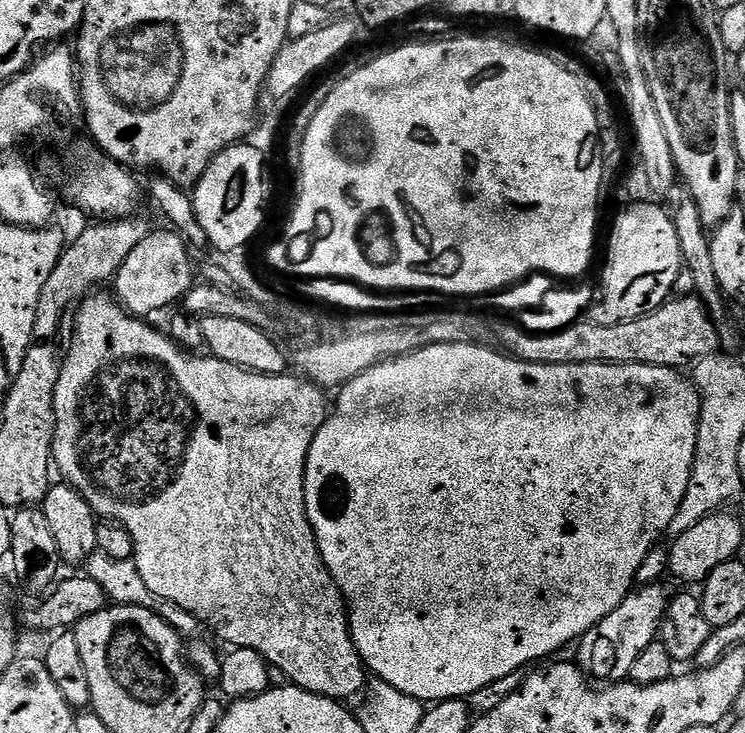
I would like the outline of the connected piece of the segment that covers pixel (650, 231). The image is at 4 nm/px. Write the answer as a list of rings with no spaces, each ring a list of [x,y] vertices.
[[[656,202],[629,203],[627,207],[613,222],[608,236],[604,297],[601,300],[599,297],[586,312],[587,319],[598,326],[614,326],[642,318],[668,303],[682,267],[678,230],[674,230],[669,209],[659,208]]]

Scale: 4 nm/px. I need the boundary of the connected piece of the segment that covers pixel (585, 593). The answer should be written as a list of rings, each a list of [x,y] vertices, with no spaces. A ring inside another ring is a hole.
[[[478,343],[478,344],[431,344],[431,345],[430,345],[430,346],[426,346],[426,347],[425,347],[425,348],[419,348],[419,349],[418,349],[418,350],[414,350],[414,351],[413,351],[413,352],[411,352],[411,353],[410,353],[410,354],[406,354],[406,355],[405,355],[405,356],[396,356],[396,357],[394,357],[394,358],[393,358],[393,360],[384,360],[384,361],[382,361],[382,363],[381,363],[381,364],[376,364],[376,365],[375,365],[375,366],[373,366],[373,367],[372,367],[372,368],[370,368],[370,369],[368,369],[368,370],[366,370],[366,371],[365,371],[365,372],[363,372],[363,373],[362,373],[362,374],[358,374],[358,378],[354,378],[354,379],[353,379],[353,380],[352,380],[352,381],[350,381],[350,382],[349,382],[349,384],[346,384],[346,385],[343,385],[343,387],[341,387],[341,388],[340,388],[340,389],[339,389],[339,392],[338,392],[338,395],[340,395],[340,397],[338,397],[338,398],[337,398],[337,400],[336,400],[336,404],[335,404],[335,400],[334,400],[334,407],[333,407],[333,408],[332,408],[332,409],[331,409],[331,412],[330,412],[330,415],[329,415],[329,417],[328,417],[328,419],[327,419],[327,420],[325,420],[325,421],[324,421],[324,425],[322,425],[322,426],[321,426],[321,428],[320,428],[320,429],[319,429],[319,430],[318,430],[318,434],[317,434],[317,435],[316,435],[316,437],[315,437],[315,438],[314,438],[314,442],[313,442],[313,443],[312,443],[312,445],[311,445],[311,446],[310,446],[310,454],[309,454],[309,455],[308,455],[308,457],[307,457],[307,458],[306,458],[306,474],[305,474],[305,475],[304,475],[304,493],[305,493],[305,494],[306,494],[306,514],[307,514],[307,515],[308,515],[308,521],[309,521],[309,522],[310,522],[310,526],[311,526],[311,527],[312,527],[312,529],[313,529],[313,530],[314,530],[314,534],[315,534],[315,535],[316,535],[316,541],[317,541],[317,542],[318,542],[318,550],[319,550],[319,551],[320,551],[320,553],[321,553],[321,554],[322,554],[322,562],[326,562],[326,570],[330,570],[330,574],[331,574],[331,575],[332,575],[332,577],[333,577],[333,578],[334,578],[334,582],[335,582],[335,583],[336,583],[336,585],[337,585],[337,586],[338,586],[338,590],[339,590],[339,591],[340,591],[340,592],[341,592],[341,593],[342,593],[342,595],[343,595],[343,596],[344,596],[344,603],[345,603],[345,605],[346,605],[346,607],[347,607],[347,610],[348,610],[348,629],[350,629],[350,630],[351,630],[351,631],[352,631],[352,641],[353,641],[353,642],[354,642],[354,646],[355,646],[355,647],[356,647],[356,649],[357,649],[357,650],[358,650],[358,654],[359,654],[359,655],[360,655],[360,659],[361,659],[361,660],[363,660],[363,661],[364,661],[364,666],[365,666],[365,669],[367,669],[367,671],[368,671],[368,672],[369,672],[369,673],[371,673],[371,675],[372,675],[372,676],[373,676],[373,677],[375,677],[375,679],[378,679],[378,680],[381,680],[381,681],[382,681],[382,682],[386,682],[386,683],[387,683],[387,684],[389,684],[389,685],[390,685],[390,686],[394,686],[394,690],[402,690],[402,694],[406,694],[406,695],[407,695],[407,696],[409,696],[409,697],[410,697],[410,698],[414,698],[414,699],[415,699],[415,700],[419,700],[419,701],[421,701],[421,702],[439,702],[439,701],[441,701],[441,700],[463,700],[463,699],[465,699],[465,698],[467,698],[467,697],[468,697],[468,696],[470,696],[470,695],[472,695],[472,694],[474,694],[474,692],[475,692],[475,691],[478,691],[478,690],[482,690],[482,688],[483,688],[483,687],[484,687],[484,686],[490,686],[490,684],[491,684],[491,683],[492,683],[492,682],[497,682],[497,681],[498,681],[498,680],[499,680],[499,679],[500,679],[500,678],[506,678],[506,674],[514,674],[514,673],[515,673],[515,672],[519,672],[519,671],[521,671],[521,670],[524,670],[524,669],[527,669],[527,668],[528,668],[528,667],[529,667],[529,666],[532,666],[532,665],[535,665],[535,664],[536,664],[536,663],[537,663],[537,662],[544,662],[544,661],[547,661],[547,660],[548,660],[548,659],[549,659],[549,658],[552,658],[552,657],[548,657],[548,658],[547,658],[547,656],[552,656],[552,655],[554,655],[554,654],[555,654],[555,652],[556,652],[556,651],[558,651],[558,650],[559,650],[559,648],[564,648],[564,647],[566,647],[566,646],[567,646],[567,644],[568,644],[568,643],[570,643],[570,642],[571,642],[571,640],[573,640],[573,642],[576,642],[576,641],[579,641],[579,640],[580,640],[580,639],[581,639],[581,638],[583,638],[583,636],[585,636],[585,634],[586,634],[586,633],[587,633],[587,632],[588,632],[588,631],[589,631],[589,630],[591,630],[591,629],[592,629],[592,628],[597,628],[597,626],[599,626],[599,625],[600,625],[600,623],[601,623],[601,622],[602,622],[602,618],[606,618],[606,617],[607,617],[607,616],[608,616],[608,615],[610,615],[610,614],[611,614],[611,612],[613,612],[613,611],[614,611],[614,610],[618,610],[618,606],[619,606],[619,605],[620,605],[620,603],[621,603],[621,602],[622,602],[622,601],[623,601],[623,600],[624,600],[624,599],[625,599],[625,598],[626,598],[626,597],[627,597],[627,596],[628,596],[628,593],[629,593],[629,592],[631,592],[631,591],[633,591],[633,588],[634,588],[634,585],[635,585],[635,584],[636,584],[636,583],[637,583],[637,581],[636,581],[636,582],[635,582],[635,580],[636,580],[636,575],[638,575],[638,574],[639,574],[639,572],[640,572],[640,567],[642,567],[642,566],[643,566],[643,564],[644,564],[644,559],[646,559],[646,558],[647,558],[647,556],[648,556],[648,555],[650,555],[650,554],[651,554],[651,552],[652,552],[652,547],[654,547],[654,546],[655,546],[655,544],[656,544],[656,539],[658,539],[658,538],[659,538],[659,536],[660,536],[660,535],[662,535],[662,534],[663,534],[663,535],[665,535],[665,533],[667,533],[667,532],[668,532],[668,527],[669,527],[669,526],[670,526],[670,522],[674,522],[674,514],[678,514],[678,506],[682,506],[682,498],[686,498],[686,490],[687,490],[687,489],[688,489],[688,487],[689,487],[689,486],[690,486],[690,474],[691,474],[691,473],[692,473],[692,467],[693,467],[693,466],[694,466],[694,454],[695,454],[695,453],[696,453],[696,439],[697,439],[697,438],[698,438],[698,426],[699,426],[699,425],[700,425],[700,396],[699,396],[699,395],[698,395],[698,394],[697,394],[697,393],[696,393],[696,390],[695,390],[695,387],[694,387],[694,385],[693,385],[693,383],[692,383],[692,381],[691,381],[691,379],[688,379],[688,378],[685,378],[685,377],[684,377],[684,380],[683,380],[683,378],[682,378],[682,377],[680,377],[680,376],[683,376],[683,375],[681,375],[681,373],[680,373],[680,372],[679,372],[679,371],[677,371],[677,369],[675,369],[675,368],[665,368],[665,367],[663,367],[663,368],[659,368],[659,367],[658,367],[658,366],[654,366],[654,365],[653,365],[653,364],[567,364],[567,365],[566,365],[566,366],[546,366],[546,365],[545,365],[545,364],[531,364],[531,363],[530,363],[530,362],[526,362],[526,361],[525,361],[525,360],[517,360],[517,359],[516,359],[516,357],[515,357],[515,356],[513,356],[513,355],[511,355],[511,354],[505,354],[505,353],[504,353],[504,352],[503,352],[503,351],[500,351],[500,350],[497,350],[497,349],[496,349],[496,348],[495,348],[495,347],[493,347],[493,348],[494,348],[494,349],[492,349],[492,348],[484,348],[484,347],[485,347],[485,345],[484,345],[484,344],[483,344],[483,343]],[[332,476],[340,476],[340,480],[344,480],[344,484],[348,484],[348,508],[344,508],[344,512],[336,512],[336,508],[328,508],[328,500],[324,500],[324,488],[328,488],[328,480],[332,480]]]

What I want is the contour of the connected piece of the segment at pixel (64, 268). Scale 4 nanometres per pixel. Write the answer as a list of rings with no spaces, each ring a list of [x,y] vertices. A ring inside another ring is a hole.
[[[143,215],[128,216],[124,220],[106,220],[92,222],[88,229],[69,243],[60,256],[58,266],[54,266],[54,274],[46,278],[46,286],[42,286],[42,298],[38,302],[38,318],[36,319],[36,336],[52,340],[60,332],[60,323],[71,325],[74,313],[81,300],[93,291],[95,284],[104,284],[113,279],[116,271],[130,258],[130,250],[142,242],[150,231],[150,225],[143,220]]]

